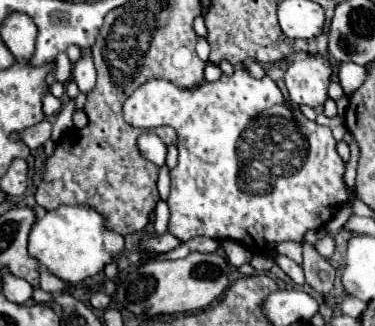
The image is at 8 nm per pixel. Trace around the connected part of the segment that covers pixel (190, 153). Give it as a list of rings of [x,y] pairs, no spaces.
[[[236,68],[234,76],[226,76],[222,74],[220,80],[216,82],[204,82],[202,86],[194,88],[194,90],[182,90],[178,86],[174,86],[168,80],[148,80],[146,84],[142,84],[136,92],[132,92],[126,102],[124,102],[124,120],[136,128],[156,128],[156,126],[172,126],[178,132],[178,166],[170,172],[172,176],[172,186],[170,186],[170,196],[168,196],[168,206],[170,206],[170,222],[168,222],[168,232],[172,232],[180,242],[186,242],[194,236],[208,236],[208,238],[216,238],[216,240],[236,240],[240,244],[244,244],[246,248],[250,248],[254,254],[266,252],[270,242],[286,242],[286,240],[294,240],[294,242],[302,242],[302,236],[306,230],[310,228],[324,228],[324,224],[340,210],[340,206],[346,202],[348,194],[342,182],[342,174],[344,174],[344,162],[336,152],[336,140],[330,132],[328,126],[318,126],[316,122],[308,120],[302,112],[294,110],[290,104],[276,104],[270,106],[262,112],[262,96],[266,96],[266,86],[274,86],[271,78],[264,76],[262,80],[252,78],[244,68]]]

